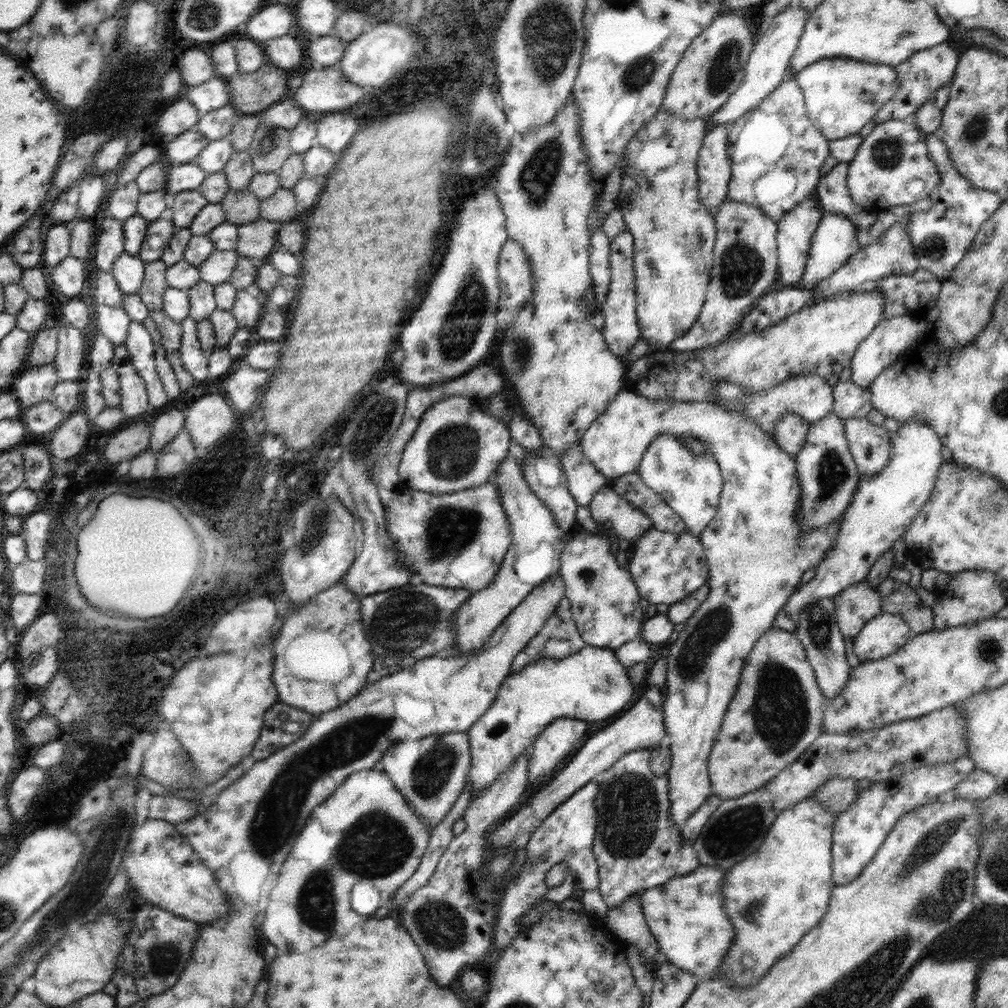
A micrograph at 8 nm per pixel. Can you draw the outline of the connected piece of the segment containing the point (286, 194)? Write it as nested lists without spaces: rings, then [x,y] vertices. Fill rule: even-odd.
[[[281,186],[272,196],[261,200],[259,216],[269,222],[284,224],[290,222],[300,210],[292,190]]]

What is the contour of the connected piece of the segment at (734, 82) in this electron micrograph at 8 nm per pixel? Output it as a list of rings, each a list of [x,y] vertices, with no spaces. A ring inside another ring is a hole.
[[[734,12],[717,15],[709,28],[695,36],[683,52],[682,59],[670,76],[661,111],[683,118],[709,118],[713,112],[722,108],[744,80],[744,65],[748,62],[754,44],[754,35],[750,29],[749,21]]]

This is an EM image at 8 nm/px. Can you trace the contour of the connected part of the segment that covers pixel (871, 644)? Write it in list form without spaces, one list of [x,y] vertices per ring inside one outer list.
[[[882,613],[866,622],[853,638],[852,648],[860,663],[894,654],[916,633],[900,616]]]

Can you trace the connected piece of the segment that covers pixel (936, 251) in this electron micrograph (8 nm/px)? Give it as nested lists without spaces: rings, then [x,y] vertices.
[[[935,133],[926,135],[924,140],[928,157],[935,162],[939,183],[928,197],[934,203],[932,208],[913,212],[908,216],[907,235],[919,260],[919,268],[925,268],[934,277],[943,280],[949,277],[954,267],[963,259],[981,224],[1000,208],[1003,196],[994,191],[976,188],[968,179],[963,178],[954,168],[948,147]]]

